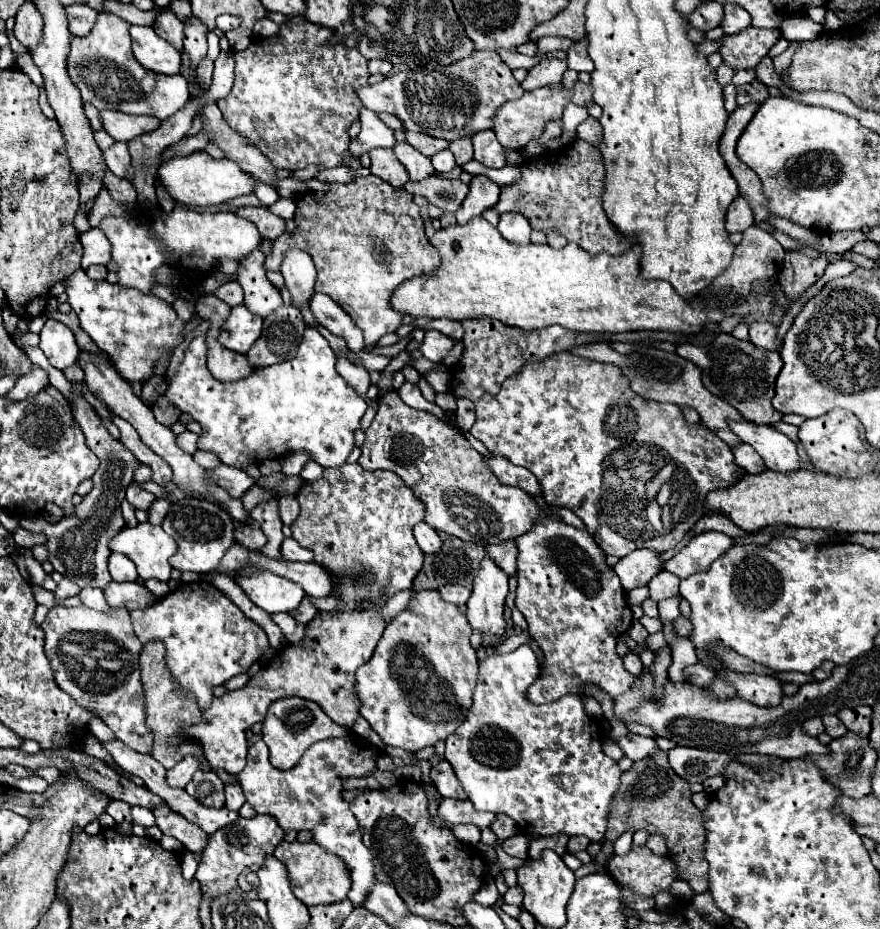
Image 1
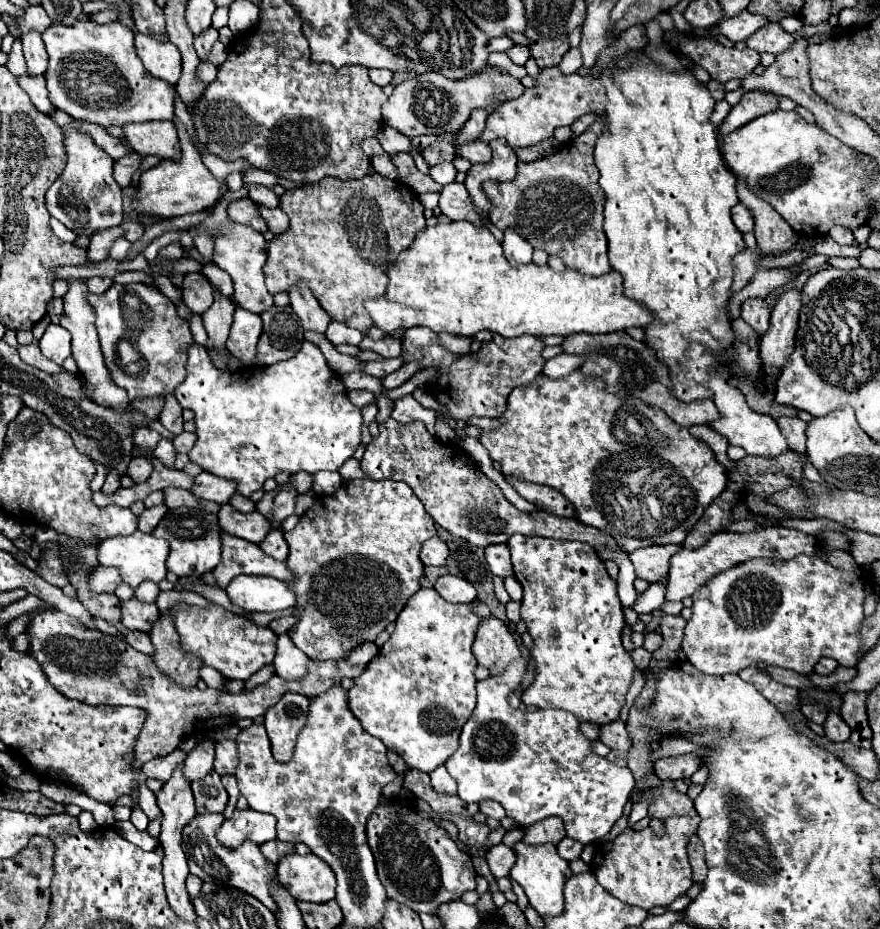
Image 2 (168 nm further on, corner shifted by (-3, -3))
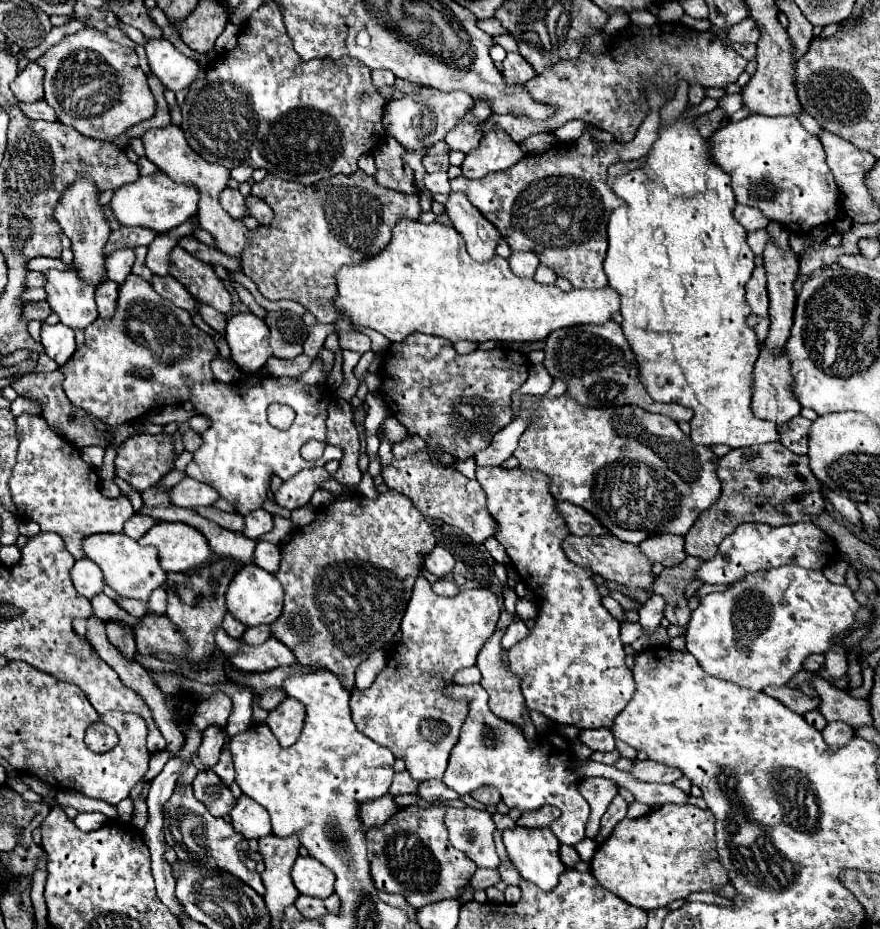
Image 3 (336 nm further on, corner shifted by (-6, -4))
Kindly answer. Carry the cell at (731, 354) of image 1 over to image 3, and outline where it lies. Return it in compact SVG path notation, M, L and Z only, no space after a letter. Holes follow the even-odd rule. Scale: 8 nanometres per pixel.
M750 315L750 317L748 317L748 325L752 325L752 329L756 331L758 341L764 343L764 339L766 339L766 335L768 335L770 319L768 319L768 317L756 317L756 315Z

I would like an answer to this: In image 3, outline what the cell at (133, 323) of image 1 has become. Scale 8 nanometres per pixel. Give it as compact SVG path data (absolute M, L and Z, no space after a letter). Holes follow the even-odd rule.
M132 273L132 275L126 279L126 283L120 285L120 297L118 297L116 315L114 315L112 319L96 319L96 321L86 329L86 341L84 341L84 345L78 347L76 353L74 353L64 365L60 365L60 371L64 373L64 383L62 383L62 387L64 387L64 393L66 393L66 397L70 399L70 403L72 403L74 407L80 407L80 409L88 411L88 415L92 415L94 419L98 419L98 421L102 421L102 423L114 427L114 425L120 425L120 423L128 423L128 421L140 419L140 417L148 415L152 409L158 409L158 407L164 407L164 405L180 405L180 403L184 403L186 399L190 399L190 387L192 387L192 385L204 383L204 381L214 381L210 363L212 363L216 357L218 357L218 347L216 347L214 339L192 323L190 313L184 311L184 309L180 309L180 307L176 307L172 301L160 297L142 277L138 277L138 275Z

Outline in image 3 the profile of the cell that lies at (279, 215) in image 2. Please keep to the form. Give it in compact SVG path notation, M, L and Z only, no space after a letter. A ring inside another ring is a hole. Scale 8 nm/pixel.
M254 195L246 197L246 209L248 209L250 217L254 217L260 225L268 225L272 221L272 209Z

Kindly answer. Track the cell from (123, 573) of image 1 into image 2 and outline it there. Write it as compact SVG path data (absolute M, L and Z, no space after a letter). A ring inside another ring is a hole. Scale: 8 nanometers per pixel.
M99 566L97 570L93 570L91 586L97 592L115 592L121 582L123 582L123 578L121 578L121 572L117 568Z

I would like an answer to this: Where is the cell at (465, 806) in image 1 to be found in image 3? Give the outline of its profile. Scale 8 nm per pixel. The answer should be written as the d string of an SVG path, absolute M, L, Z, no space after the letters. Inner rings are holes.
M408 771L402 773L394 773L392 785L390 785L390 795L400 795L400 793L414 793L418 787L418 783L408 775Z

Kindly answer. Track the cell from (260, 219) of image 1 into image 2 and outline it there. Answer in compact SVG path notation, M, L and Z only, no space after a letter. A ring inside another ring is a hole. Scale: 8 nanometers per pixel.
M241 198L237 202L231 202L229 208L227 208L227 214L231 216L231 220L235 220L239 224L245 224L245 226L251 226L253 230L257 230L261 234L269 232L267 222L259 214L259 206L249 198Z

